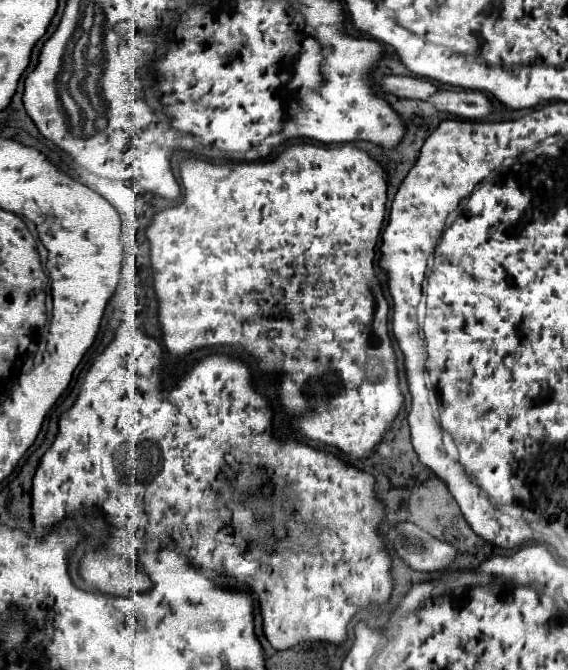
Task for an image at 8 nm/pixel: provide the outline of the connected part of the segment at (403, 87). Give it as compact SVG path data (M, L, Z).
M386 75L386 77L382 77L382 91L384 93L392 93L396 97L426 99L426 97L430 97L436 91L436 87L430 81L426 81L426 79Z

